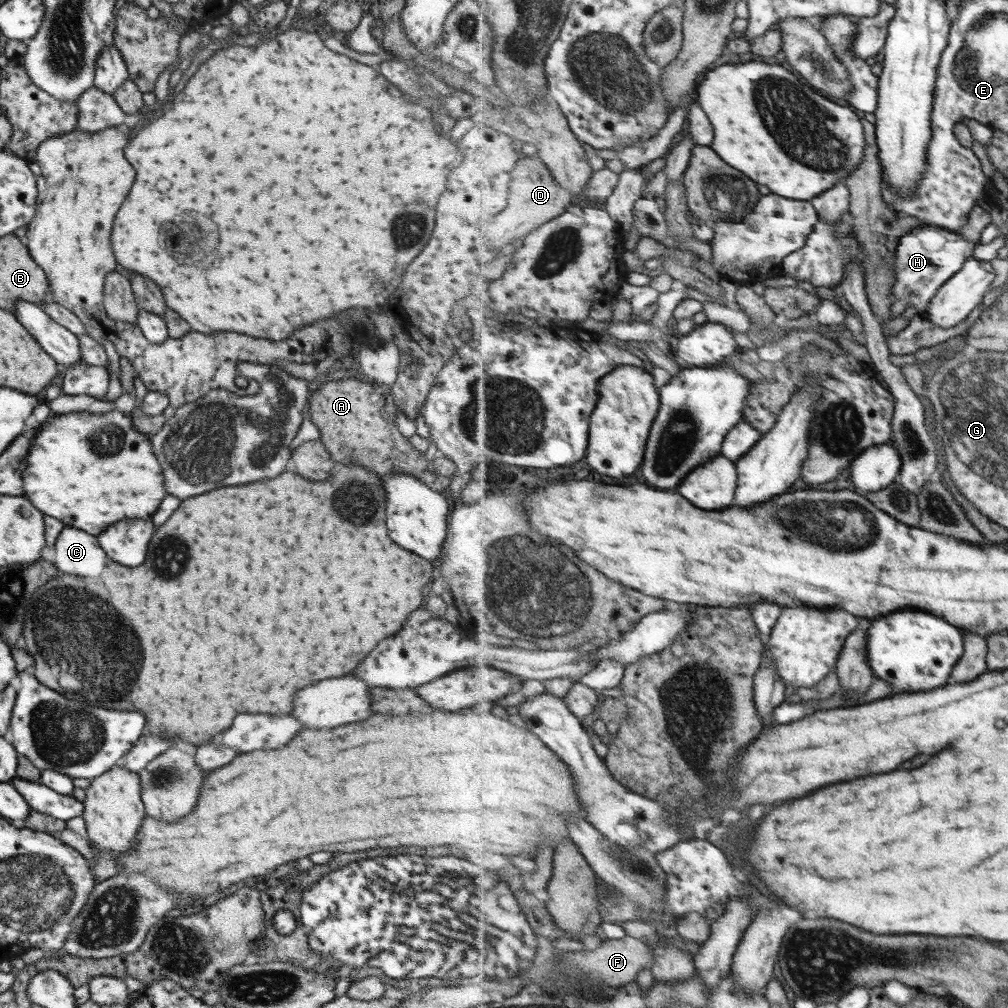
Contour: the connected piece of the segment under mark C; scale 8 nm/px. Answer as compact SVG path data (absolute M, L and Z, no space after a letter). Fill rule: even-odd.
M64 527L56 539L54 563L59 573L84 578L100 577L108 559L97 536L74 527Z

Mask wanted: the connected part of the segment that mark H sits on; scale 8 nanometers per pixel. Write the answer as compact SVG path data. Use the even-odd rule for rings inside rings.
M920 225L914 230L911 230L906 236L901 238L899 249L897 252L897 258L892 264L895 266L895 278L896 281L893 285L893 302L896 300L904 300L907 306L916 306L918 314L926 316L929 313L930 305L934 302L941 289L948 284L951 278L957 276L962 269L965 268L965 264L974 256L974 246L978 245L974 242L968 241L960 233L946 230L938 226Z

